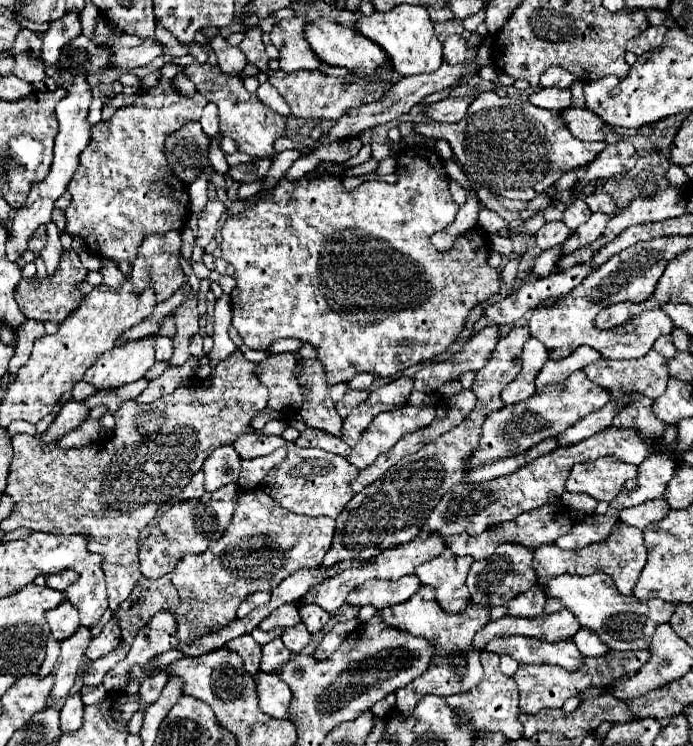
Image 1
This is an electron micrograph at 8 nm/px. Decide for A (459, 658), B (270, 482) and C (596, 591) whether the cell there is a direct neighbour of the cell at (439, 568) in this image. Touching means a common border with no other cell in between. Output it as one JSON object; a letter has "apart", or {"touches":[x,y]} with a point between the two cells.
{"A":{"touches":[440,605]},"B":"apart","C":"apart"}

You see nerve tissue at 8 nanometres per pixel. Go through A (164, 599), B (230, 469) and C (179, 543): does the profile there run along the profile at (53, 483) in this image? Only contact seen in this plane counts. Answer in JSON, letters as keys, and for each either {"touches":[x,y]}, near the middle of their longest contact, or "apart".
{"A":{"touches":[129,596]},"B":{"touches":[212,453]},"C":{"touches":[137,561]}}

